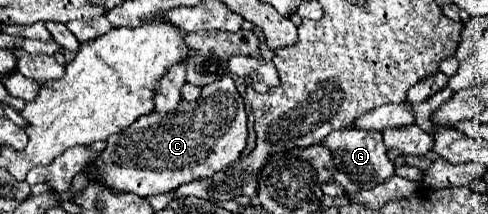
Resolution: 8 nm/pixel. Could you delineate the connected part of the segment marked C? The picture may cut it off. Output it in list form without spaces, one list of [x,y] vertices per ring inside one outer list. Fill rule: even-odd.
[[[225,75],[223,79],[203,87],[197,101],[181,101],[173,113],[149,113],[139,117],[131,127],[107,139],[107,149],[101,159],[95,161],[91,173],[103,183],[107,189],[115,193],[137,193],[141,197],[169,193],[179,185],[191,183],[195,179],[213,177],[213,173],[229,167],[239,159],[241,151],[247,143],[247,115],[243,107],[243,99],[235,87],[235,81]]]

